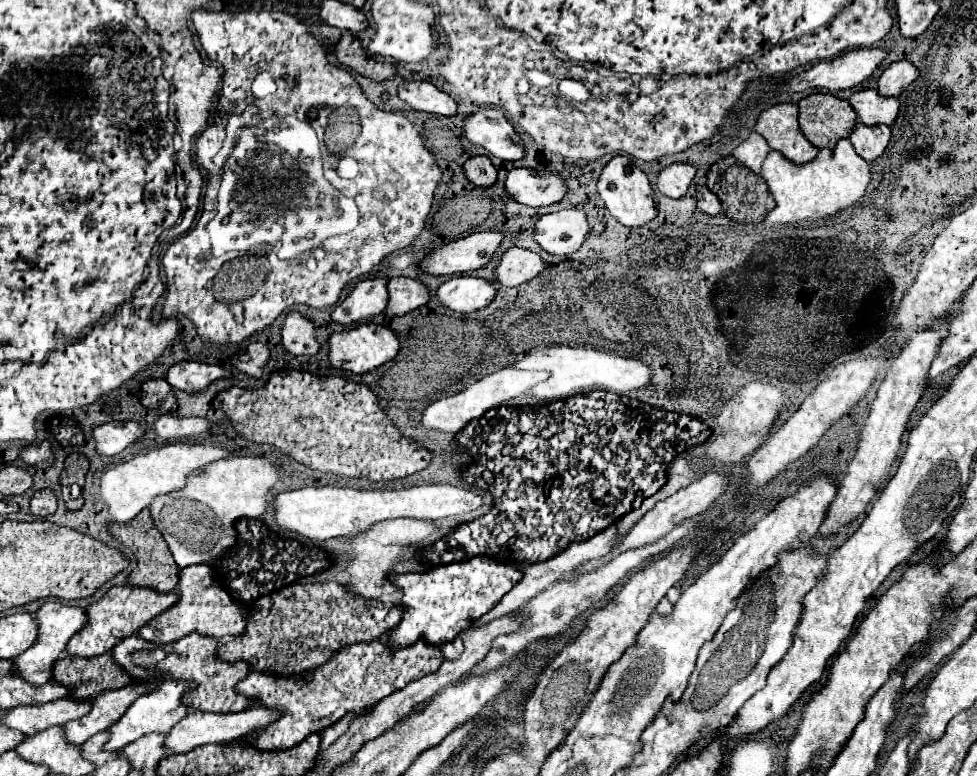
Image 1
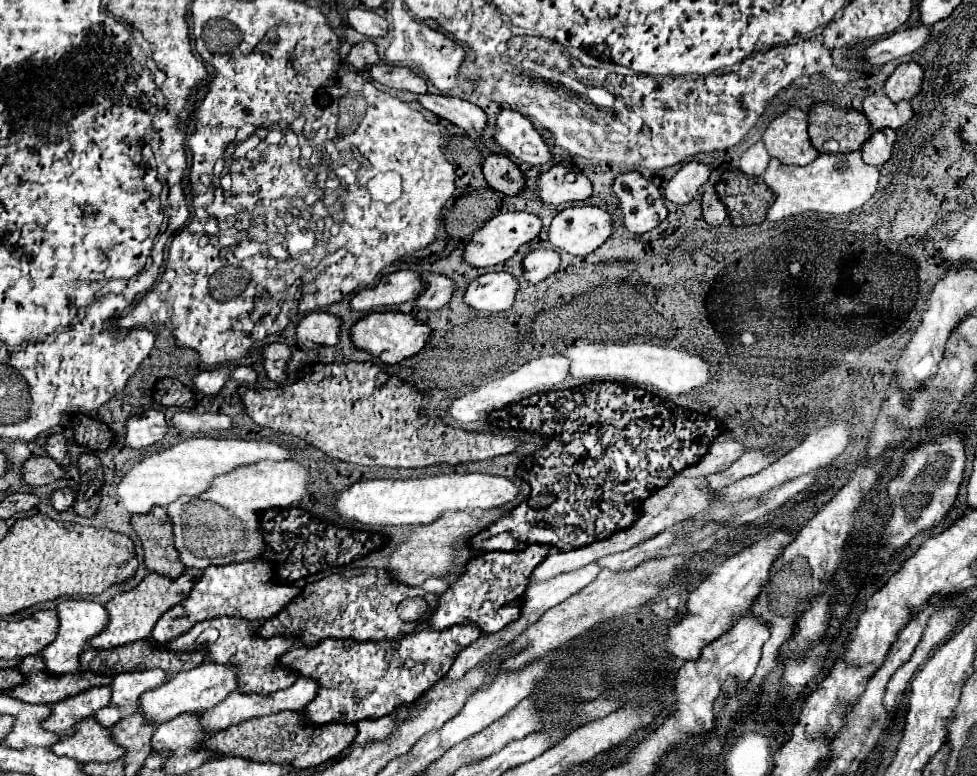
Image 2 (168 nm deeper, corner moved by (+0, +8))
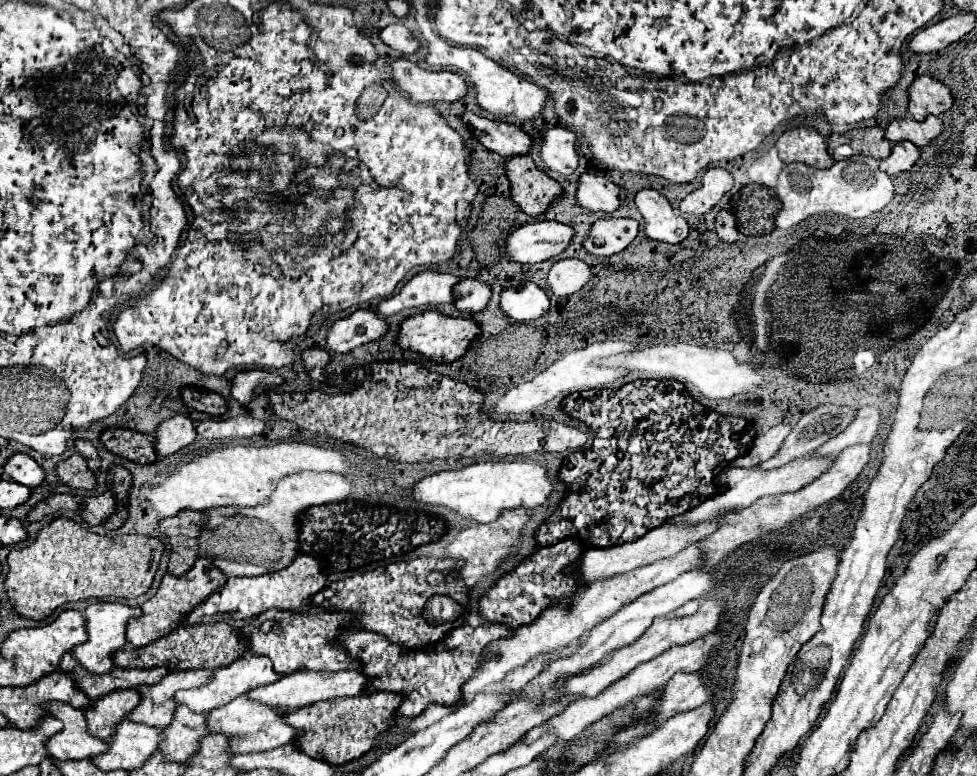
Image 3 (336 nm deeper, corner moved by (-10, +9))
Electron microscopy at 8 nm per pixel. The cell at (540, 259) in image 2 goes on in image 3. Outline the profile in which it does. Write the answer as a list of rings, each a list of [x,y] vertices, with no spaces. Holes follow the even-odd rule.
[[[562,259],[552,265],[548,273],[548,285],[556,297],[570,297],[584,289],[590,281],[592,271],[580,259]]]

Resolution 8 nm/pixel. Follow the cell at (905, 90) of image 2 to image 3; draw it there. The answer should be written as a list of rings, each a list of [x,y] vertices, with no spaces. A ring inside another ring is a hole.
[[[920,75],[914,79],[914,83],[910,87],[908,111],[914,115],[916,121],[924,121],[928,115],[940,117],[952,105],[954,105],[954,97],[944,83],[932,79],[928,75]]]

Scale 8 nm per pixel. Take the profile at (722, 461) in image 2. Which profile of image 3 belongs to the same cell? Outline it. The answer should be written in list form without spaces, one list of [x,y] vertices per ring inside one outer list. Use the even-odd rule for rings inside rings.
[[[784,422],[776,425],[776,427],[772,427],[772,429],[768,429],[766,433],[758,433],[756,439],[754,439],[752,449],[746,455],[738,457],[734,461],[734,465],[736,467],[756,467],[762,461],[768,461],[782,447],[782,441],[788,435],[790,427],[792,427],[790,423]]]

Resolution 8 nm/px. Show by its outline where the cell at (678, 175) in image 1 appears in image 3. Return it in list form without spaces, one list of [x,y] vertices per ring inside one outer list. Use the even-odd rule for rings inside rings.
[[[708,169],[702,177],[702,187],[690,193],[680,203],[680,213],[688,215],[704,215],[708,213],[730,189],[734,187],[734,179],[726,169]]]

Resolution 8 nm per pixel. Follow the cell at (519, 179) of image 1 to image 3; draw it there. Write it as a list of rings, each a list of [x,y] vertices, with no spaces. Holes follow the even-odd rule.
[[[586,173],[580,177],[576,199],[590,211],[614,213],[620,207],[620,187],[600,175]]]

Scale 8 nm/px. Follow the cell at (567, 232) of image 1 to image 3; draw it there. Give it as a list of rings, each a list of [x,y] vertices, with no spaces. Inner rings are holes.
[[[608,219],[598,221],[592,225],[590,235],[584,243],[584,249],[590,255],[614,255],[626,249],[634,237],[638,235],[638,221],[636,219]]]

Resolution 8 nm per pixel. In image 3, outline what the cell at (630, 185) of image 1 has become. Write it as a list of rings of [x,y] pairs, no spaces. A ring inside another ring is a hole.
[[[654,189],[638,191],[636,207],[646,221],[646,235],[650,239],[674,245],[682,243],[688,237],[690,233],[688,223],[672,209],[672,205],[662,193]]]

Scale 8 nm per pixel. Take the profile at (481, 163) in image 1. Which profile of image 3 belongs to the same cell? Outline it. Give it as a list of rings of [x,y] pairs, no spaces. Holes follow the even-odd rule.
[[[528,155],[510,159],[506,163],[506,175],[512,185],[512,201],[530,217],[546,213],[554,199],[564,195],[564,189],[540,171]]]

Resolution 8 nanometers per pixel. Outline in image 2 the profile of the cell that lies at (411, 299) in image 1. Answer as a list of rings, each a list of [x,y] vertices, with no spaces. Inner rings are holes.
[[[424,272],[422,278],[424,278],[424,294],[420,294],[420,298],[416,298],[418,308],[438,310],[450,302],[452,292],[454,292],[454,282],[448,276]]]

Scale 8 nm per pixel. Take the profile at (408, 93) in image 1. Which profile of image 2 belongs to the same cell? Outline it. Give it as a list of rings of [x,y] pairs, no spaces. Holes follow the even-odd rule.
[[[422,94],[416,96],[416,100],[428,108],[430,112],[434,112],[440,118],[450,120],[452,124],[460,126],[466,132],[482,132],[484,124],[486,124],[486,114],[474,106],[472,102],[460,100],[456,96],[442,96],[442,94]]]

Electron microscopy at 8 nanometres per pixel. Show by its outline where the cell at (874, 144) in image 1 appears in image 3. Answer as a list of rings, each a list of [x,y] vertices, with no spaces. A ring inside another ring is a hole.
[[[902,141],[892,147],[888,159],[880,161],[880,169],[888,175],[898,175],[908,171],[918,161],[918,157],[920,157],[920,149],[910,141]]]

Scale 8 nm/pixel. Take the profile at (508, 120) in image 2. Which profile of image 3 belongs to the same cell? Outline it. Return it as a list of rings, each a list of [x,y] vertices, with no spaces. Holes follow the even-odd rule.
[[[552,127],[542,133],[542,161],[550,171],[570,177],[578,167],[578,135],[566,127]]]

